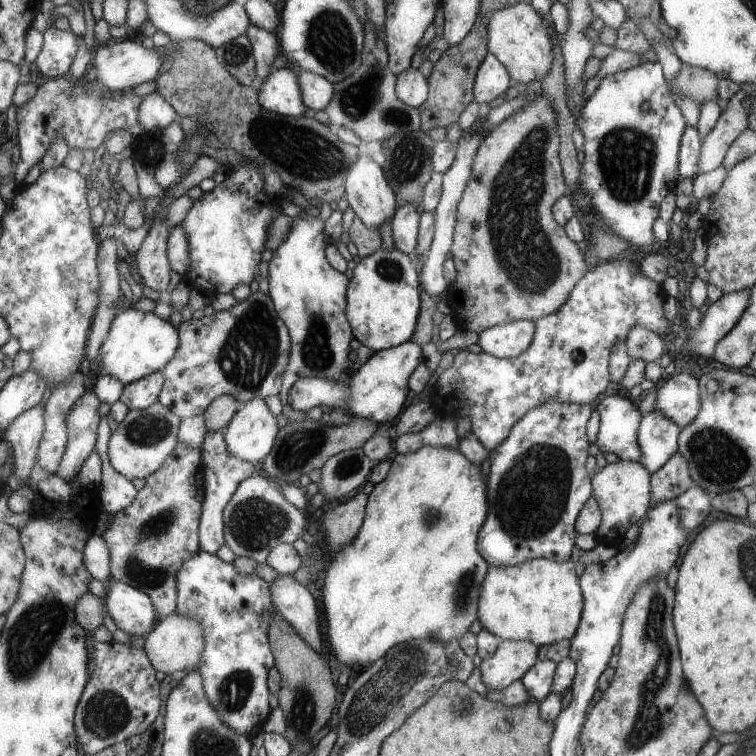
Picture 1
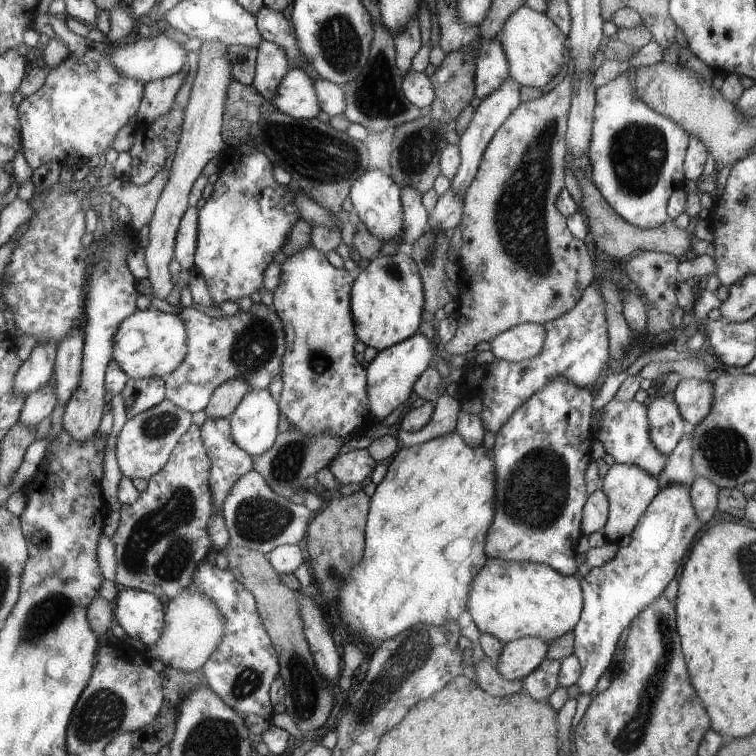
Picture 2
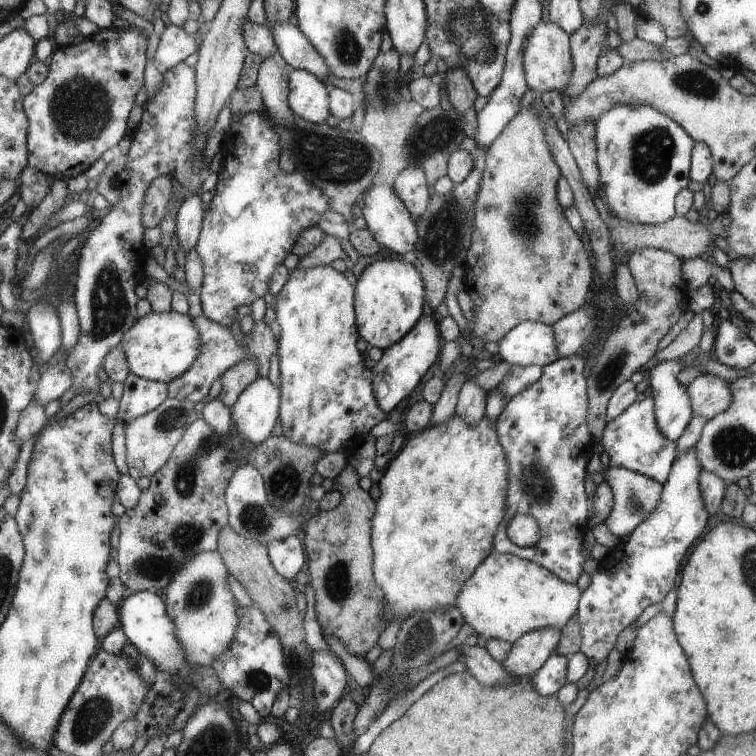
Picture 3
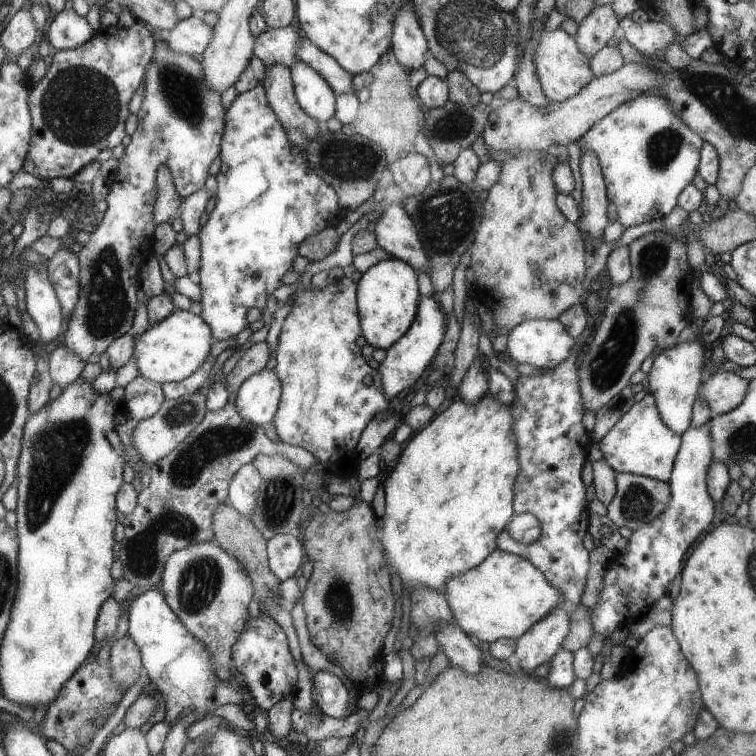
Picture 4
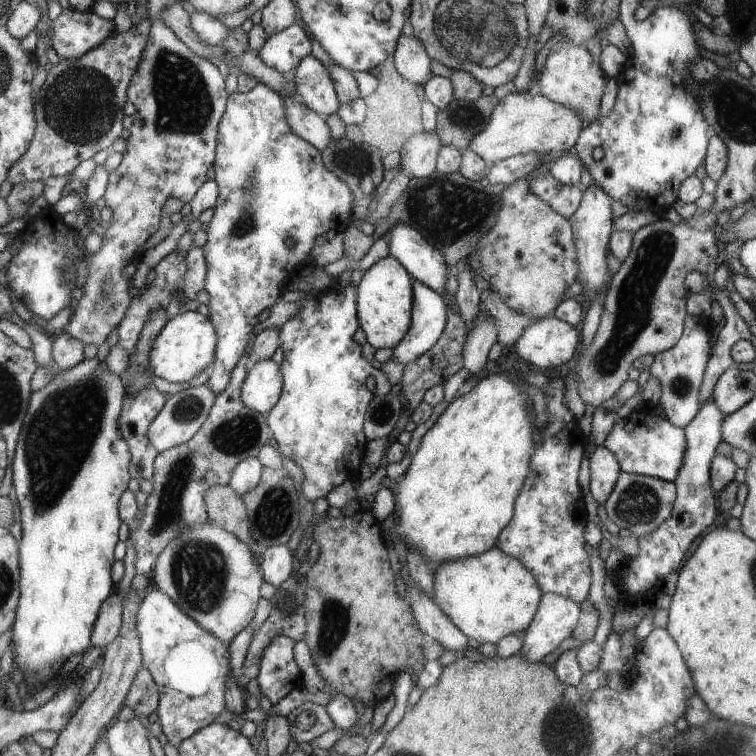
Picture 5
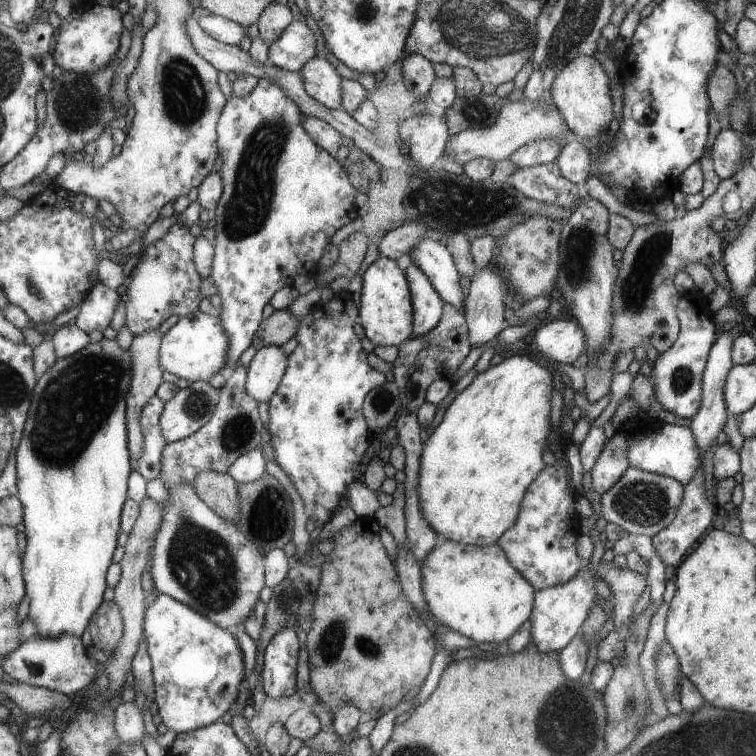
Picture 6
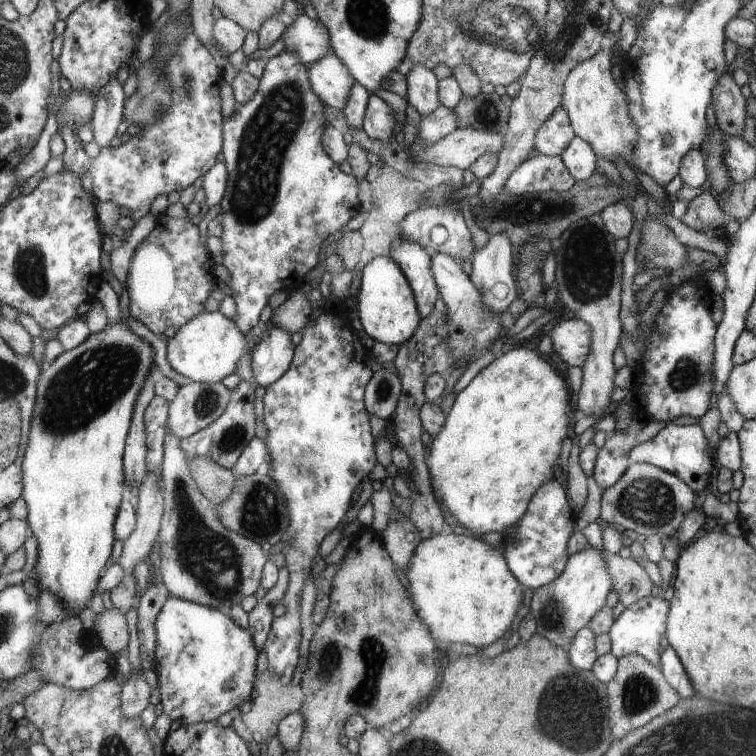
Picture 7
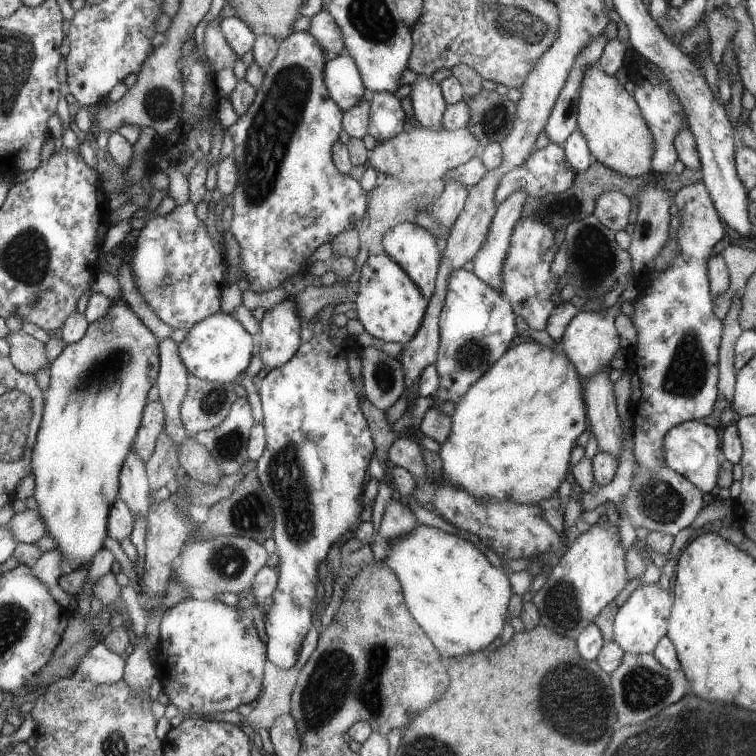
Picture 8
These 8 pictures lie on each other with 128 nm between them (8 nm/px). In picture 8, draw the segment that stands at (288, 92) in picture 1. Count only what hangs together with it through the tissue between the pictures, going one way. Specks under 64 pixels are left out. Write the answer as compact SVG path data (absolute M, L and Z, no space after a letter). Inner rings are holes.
M347 52L333 56L325 63L324 83L329 98L332 98L342 111L351 109L369 95L359 67Z

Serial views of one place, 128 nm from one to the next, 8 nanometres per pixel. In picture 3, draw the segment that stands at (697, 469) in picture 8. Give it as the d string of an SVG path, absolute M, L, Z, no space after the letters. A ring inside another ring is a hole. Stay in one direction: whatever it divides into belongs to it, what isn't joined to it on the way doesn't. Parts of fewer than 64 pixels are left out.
M648 392L643 400L632 402L613 420L608 420L599 440L609 458L608 467L621 467L661 484L668 480L672 462L676 458L676 444L665 438L656 425L654 402Z

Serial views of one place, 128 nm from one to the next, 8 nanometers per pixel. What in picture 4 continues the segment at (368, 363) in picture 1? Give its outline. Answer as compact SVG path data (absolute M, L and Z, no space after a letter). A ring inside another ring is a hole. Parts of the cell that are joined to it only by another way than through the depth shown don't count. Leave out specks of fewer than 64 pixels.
M421 295L412 325L399 341L385 351L386 355L379 363L378 370L386 399L390 400L393 394L411 386L419 378L419 374L427 368L429 360L435 356L436 350L443 340L443 330L446 329L441 309L439 304L433 300L433 296Z

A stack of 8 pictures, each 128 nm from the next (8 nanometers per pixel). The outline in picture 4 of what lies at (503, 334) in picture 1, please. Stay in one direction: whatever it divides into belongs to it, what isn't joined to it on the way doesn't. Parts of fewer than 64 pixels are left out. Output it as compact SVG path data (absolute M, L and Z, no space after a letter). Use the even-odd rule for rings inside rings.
M532 319L520 322L508 332L507 336L505 351L512 360L546 370L552 369L564 361L571 353L572 346L575 345L572 335L557 319Z

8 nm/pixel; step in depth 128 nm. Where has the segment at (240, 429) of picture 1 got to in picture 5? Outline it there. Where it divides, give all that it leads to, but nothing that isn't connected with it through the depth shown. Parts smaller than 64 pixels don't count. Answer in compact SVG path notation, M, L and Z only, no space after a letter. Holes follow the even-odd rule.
M266 358L247 370L240 386L240 398L249 410L263 414L276 404L283 390L283 375L279 374L279 367L272 359Z

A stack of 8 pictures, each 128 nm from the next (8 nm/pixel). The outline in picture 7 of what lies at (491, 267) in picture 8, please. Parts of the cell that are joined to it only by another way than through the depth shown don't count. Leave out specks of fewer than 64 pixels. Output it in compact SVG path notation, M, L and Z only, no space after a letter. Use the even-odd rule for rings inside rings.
M497 233L489 235L485 245L475 250L471 256L470 278L473 286L476 286L476 289L480 291L482 302L493 314L507 311L509 303L516 298L516 286L512 278L515 255L508 236Z

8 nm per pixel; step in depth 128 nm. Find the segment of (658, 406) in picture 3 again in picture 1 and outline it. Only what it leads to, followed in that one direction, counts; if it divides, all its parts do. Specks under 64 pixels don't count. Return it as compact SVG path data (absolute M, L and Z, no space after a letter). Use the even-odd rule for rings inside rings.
M655 409L641 417L636 441L640 445L640 463L649 474L663 466L677 451L681 428Z

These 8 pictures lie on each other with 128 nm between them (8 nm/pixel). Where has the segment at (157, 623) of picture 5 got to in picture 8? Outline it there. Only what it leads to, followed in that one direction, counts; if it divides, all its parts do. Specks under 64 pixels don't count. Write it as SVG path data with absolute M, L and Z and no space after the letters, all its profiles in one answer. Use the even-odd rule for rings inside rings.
M216 598L203 600L186 599L164 612L158 625L158 646L154 676L161 684L161 691L169 697L169 703L183 716L196 716L229 712L239 704L250 703L261 693L261 674L265 662L265 646L253 626L248 612L231 607Z

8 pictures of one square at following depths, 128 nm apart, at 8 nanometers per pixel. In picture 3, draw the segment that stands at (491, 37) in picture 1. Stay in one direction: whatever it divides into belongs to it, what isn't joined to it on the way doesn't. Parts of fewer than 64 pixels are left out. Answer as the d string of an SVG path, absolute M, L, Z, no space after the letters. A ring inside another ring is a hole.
M546 19L539 21L525 41L522 66L529 89L532 89L536 94L547 90L557 90L560 94L568 85L569 77L572 74L571 43L568 41L568 34Z

